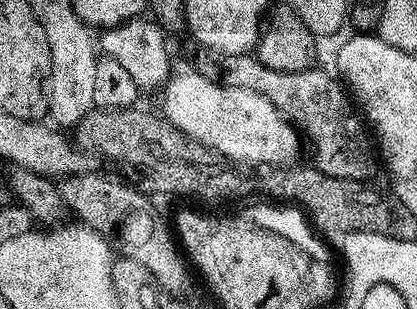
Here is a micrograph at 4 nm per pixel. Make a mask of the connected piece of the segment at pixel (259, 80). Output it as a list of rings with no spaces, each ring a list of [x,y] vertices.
[[[247,53],[230,57],[224,64],[224,84],[250,89],[266,97],[300,130],[304,140],[305,137],[309,140],[309,145],[313,148],[312,164],[323,171],[323,175],[368,182],[377,165],[379,169],[379,157],[375,152],[370,130],[359,116],[346,86],[332,72],[324,73],[318,67],[310,67],[299,73],[275,71],[262,63],[256,55]]]

